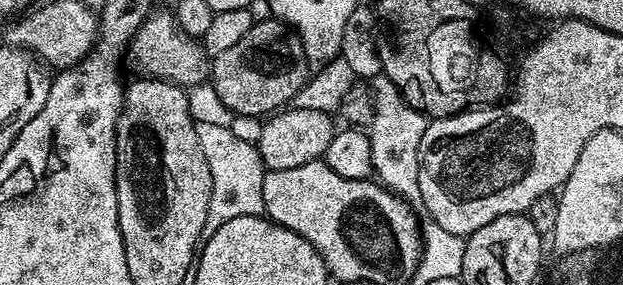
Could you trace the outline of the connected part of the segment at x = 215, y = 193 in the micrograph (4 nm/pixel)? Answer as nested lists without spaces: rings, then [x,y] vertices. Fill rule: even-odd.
[[[195,122],[196,141],[200,141],[200,149],[204,149],[204,161],[208,161],[208,169],[212,173],[212,201],[208,201],[208,221],[204,221],[202,239],[207,240],[224,225],[224,221],[232,221],[232,217],[248,217],[262,215],[264,212],[264,177],[266,168],[262,165],[262,154],[257,146],[246,139],[241,139],[234,131],[221,127],[218,123]]]

